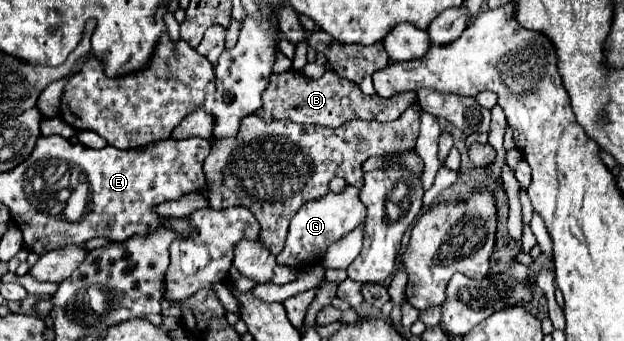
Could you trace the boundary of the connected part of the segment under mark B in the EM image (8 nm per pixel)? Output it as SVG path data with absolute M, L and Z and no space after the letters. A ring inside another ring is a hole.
M290 69L280 75L272 75L268 81L268 87L264 91L264 101L260 111L256 111L262 119L284 119L294 123L310 123L310 125L322 125L322 127L340 127L346 121L352 119L374 119L374 121L394 121L398 119L414 101L414 91L396 93L394 97L378 97L378 95L364 95L358 85L352 81L346 81L338 77L334 71L324 73L320 79L306 79L300 71Z

